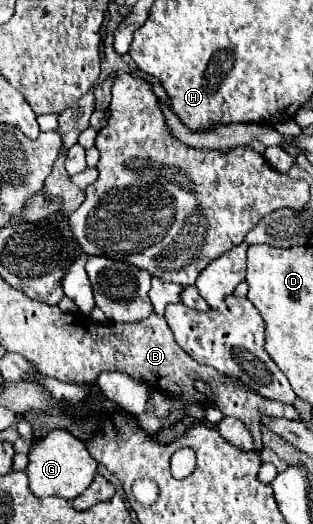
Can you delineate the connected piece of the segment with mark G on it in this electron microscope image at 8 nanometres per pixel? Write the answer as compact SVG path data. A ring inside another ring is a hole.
M55 429L45 439L33 443L29 451L29 465L27 465L27 477L29 477L29 489L35 497L63 497L67 501L73 501L79 497L93 481L97 461L89 455L83 441L73 437L69 431Z

